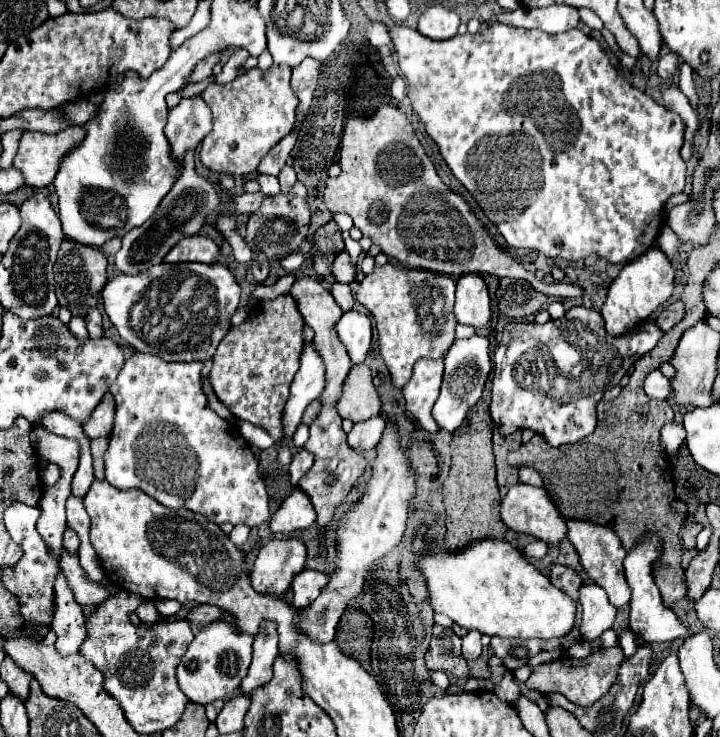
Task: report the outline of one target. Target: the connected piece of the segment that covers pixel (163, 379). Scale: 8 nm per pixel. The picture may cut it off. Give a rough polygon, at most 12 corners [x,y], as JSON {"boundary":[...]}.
{"boundary":[[134,353],[106,481],[222,525],[270,519],[202,363]]}

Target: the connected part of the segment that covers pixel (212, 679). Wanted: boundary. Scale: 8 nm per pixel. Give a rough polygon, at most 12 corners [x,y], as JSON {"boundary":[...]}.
{"boundary":[[204,625],[176,679],[192,703],[228,699],[252,659],[252,635]]}

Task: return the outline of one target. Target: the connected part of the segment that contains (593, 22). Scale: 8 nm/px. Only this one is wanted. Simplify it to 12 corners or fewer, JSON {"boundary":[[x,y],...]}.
{"boundary":[[578,9],[580,21],[590,29],[604,27],[600,17],[590,9]]}

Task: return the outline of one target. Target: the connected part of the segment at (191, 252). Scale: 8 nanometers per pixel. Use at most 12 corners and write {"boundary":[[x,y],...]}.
{"boundary":[[202,235],[182,239],[166,263],[218,263],[220,247]]}

